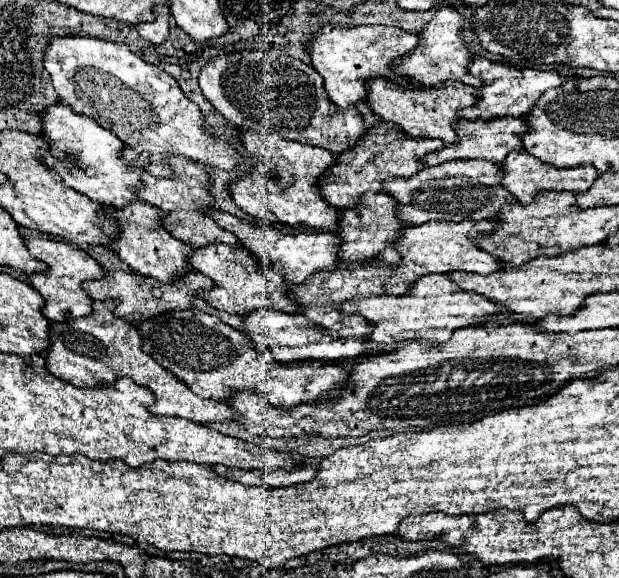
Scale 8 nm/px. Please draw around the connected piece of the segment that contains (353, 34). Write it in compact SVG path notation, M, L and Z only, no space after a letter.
M326 25L322 31L318 31L318 37L312 43L310 59L312 67L322 75L324 89L334 105L338 109L348 109L350 105L358 105L366 101L368 97L368 81L372 75L382 75L384 79L392 81L394 85L408 85L414 89L422 89L420 83L400 77L392 63L408 53L412 49L418 49L420 37L396 27L384 27L384 25L364 25L364 27L334 27Z

